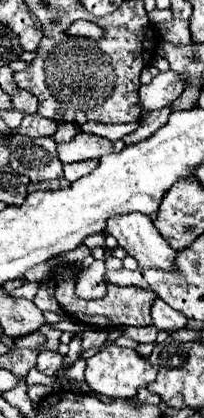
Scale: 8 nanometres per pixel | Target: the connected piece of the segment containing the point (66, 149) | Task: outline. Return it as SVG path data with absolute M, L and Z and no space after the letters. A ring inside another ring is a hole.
M79 133L71 143L57 145L57 157L61 163L99 159L111 151L113 151L113 143L109 139L103 139L91 133Z

